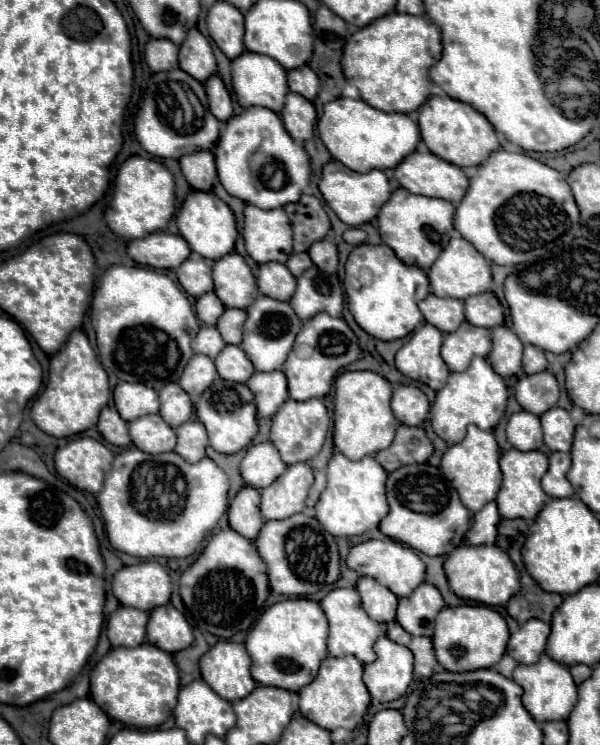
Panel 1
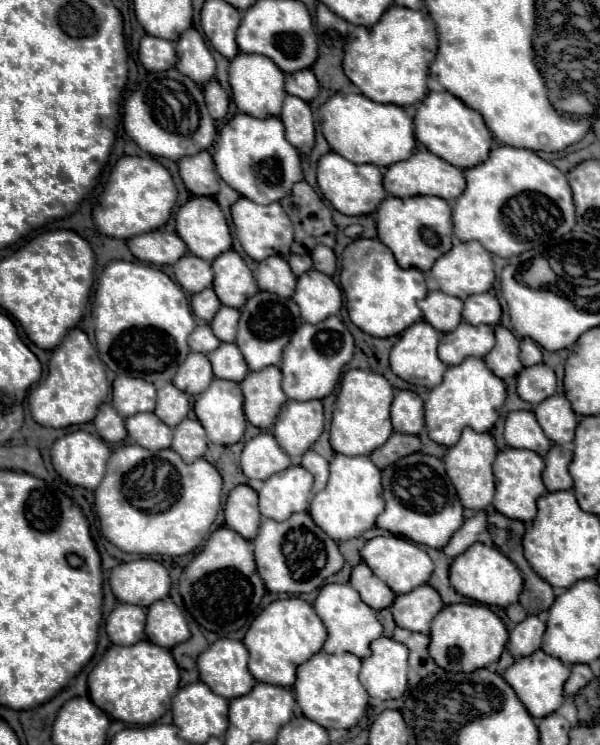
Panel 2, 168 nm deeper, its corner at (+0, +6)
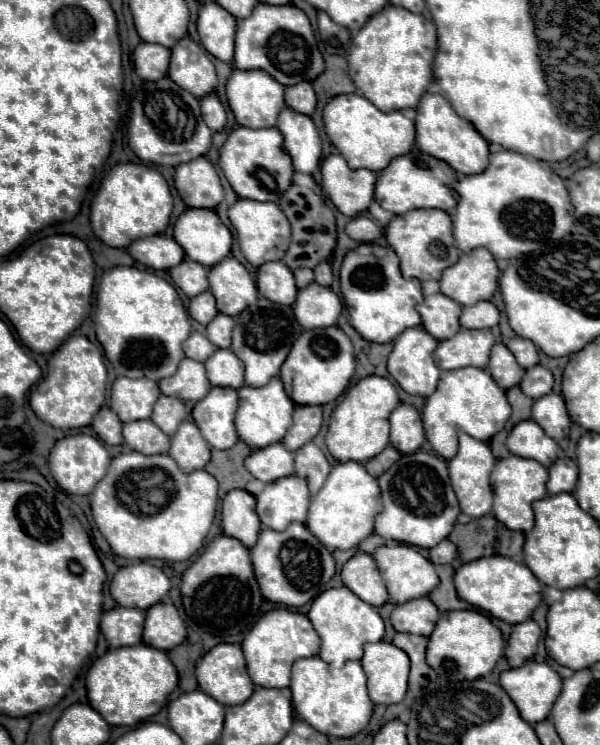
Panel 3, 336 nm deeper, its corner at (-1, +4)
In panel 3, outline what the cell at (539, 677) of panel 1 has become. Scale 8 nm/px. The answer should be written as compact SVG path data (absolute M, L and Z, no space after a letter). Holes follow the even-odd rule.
M527 661L517 669L503 671L499 683L529 723L547 719L557 693L561 693L559 673L541 661Z

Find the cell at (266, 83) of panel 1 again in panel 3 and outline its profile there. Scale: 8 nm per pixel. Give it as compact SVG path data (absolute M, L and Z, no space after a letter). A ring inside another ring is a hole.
M233 69L229 81L227 81L227 99L229 99L229 107L235 113L235 119L239 125L243 127L251 127L251 129L261 129L261 127L275 127L277 123L277 113L285 107L285 99L283 99L285 87L269 77L269 73L261 71L261 69L251 69L251 71L243 71L243 69Z

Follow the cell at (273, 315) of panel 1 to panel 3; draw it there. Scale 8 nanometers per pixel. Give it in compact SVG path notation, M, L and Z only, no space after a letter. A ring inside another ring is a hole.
M259 297L257 303L249 309L245 309L237 317L237 325L233 329L233 353L245 363L245 385L261 387L271 377L279 375L279 369L293 345L293 341L299 337L301 325L295 321L293 307L289 305L277 305L265 297Z

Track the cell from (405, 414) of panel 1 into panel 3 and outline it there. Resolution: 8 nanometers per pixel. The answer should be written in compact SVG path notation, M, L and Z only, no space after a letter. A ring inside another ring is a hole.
M401 403L389 417L391 423L391 445L401 453L413 453L425 441L423 421L413 405Z

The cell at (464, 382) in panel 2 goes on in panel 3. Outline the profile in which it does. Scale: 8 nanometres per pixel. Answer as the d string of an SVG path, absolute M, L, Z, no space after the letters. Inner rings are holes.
M461 367L441 373L437 391L427 397L423 409L423 427L433 451L443 459L449 459L453 453L457 453L459 433L467 433L479 441L489 441L497 431L503 429L509 415L511 405L505 391L493 381L493 377L479 367Z

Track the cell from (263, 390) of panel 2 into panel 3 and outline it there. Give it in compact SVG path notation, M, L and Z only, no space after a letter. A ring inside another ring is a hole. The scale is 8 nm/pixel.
M273 377L273 381L263 387L243 385L239 389L239 409L235 417L239 439L253 449L261 449L265 445L271 445L273 441L281 441L281 437L285 437L285 433L289 431L289 425L293 425L293 409L295 403L287 397L279 377Z

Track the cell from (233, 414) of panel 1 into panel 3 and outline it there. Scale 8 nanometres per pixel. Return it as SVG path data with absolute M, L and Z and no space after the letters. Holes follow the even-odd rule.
M211 387L207 397L193 407L193 419L211 447L229 449L239 441L235 429L237 401L237 389Z

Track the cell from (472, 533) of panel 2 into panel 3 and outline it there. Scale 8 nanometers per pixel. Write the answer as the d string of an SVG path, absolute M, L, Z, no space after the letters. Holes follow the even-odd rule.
M449 539L441 541L439 545L435 545L429 553L431 553L431 561L433 563L457 563L457 559L459 559L455 543L451 543Z

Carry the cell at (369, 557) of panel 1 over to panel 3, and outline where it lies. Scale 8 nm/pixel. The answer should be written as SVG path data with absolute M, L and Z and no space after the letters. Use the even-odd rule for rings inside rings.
M383 545L377 547L373 553L373 559L379 567L379 573L387 585L387 591L391 595L393 603L405 603L411 601L413 597L423 597L429 595L429 591L437 585L439 577L435 573L435 567L429 559L425 559L421 553L417 553L413 547L409 545Z

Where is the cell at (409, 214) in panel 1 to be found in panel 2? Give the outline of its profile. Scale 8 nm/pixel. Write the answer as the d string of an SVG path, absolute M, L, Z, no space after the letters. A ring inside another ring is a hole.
M388 197L378 211L378 239L392 249L402 269L432 269L432 263L452 249L452 211L440 197Z

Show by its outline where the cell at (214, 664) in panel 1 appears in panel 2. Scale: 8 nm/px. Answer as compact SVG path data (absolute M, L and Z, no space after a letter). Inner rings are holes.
M218 639L200 653L198 671L200 681L226 699L246 695L256 683L248 671L248 649L234 639Z

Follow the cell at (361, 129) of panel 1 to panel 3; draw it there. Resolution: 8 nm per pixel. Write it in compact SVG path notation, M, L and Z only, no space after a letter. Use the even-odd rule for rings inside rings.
M337 95L323 109L325 133L331 143L339 149L351 169L371 169L381 171L393 157L405 155L411 151L415 143L415 125L401 111L379 111L369 99L363 95Z

